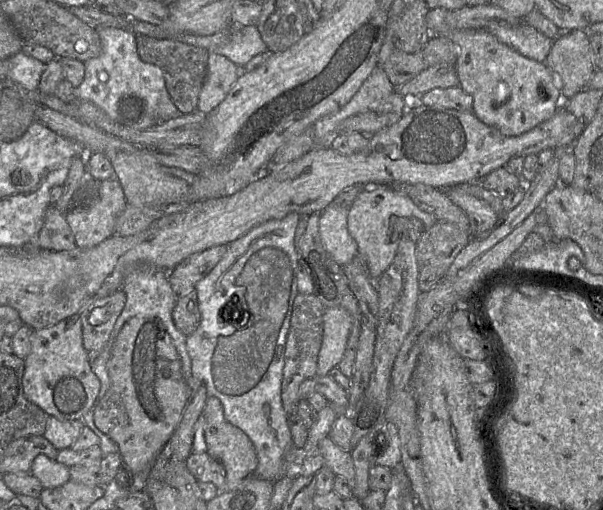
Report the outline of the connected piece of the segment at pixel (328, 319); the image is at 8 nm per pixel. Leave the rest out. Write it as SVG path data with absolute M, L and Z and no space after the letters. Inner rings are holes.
M341 306L326 308L323 316L323 338L317 361L317 376L327 376L331 369L338 367L347 349L352 328L352 317Z

